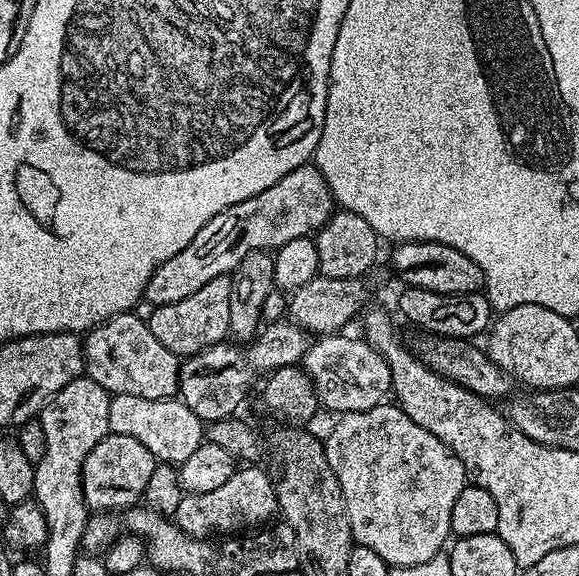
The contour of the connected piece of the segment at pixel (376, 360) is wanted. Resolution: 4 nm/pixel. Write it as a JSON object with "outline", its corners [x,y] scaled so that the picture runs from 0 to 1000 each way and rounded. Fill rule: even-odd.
{"outline":[[[556,582],[537,597],[525,622],[525,639],[539,658],[558,712],[572,710],[577,720],[620,717],[661,701],[660,689],[675,681],[677,651],[665,623],[637,592],[599,582]]]}

